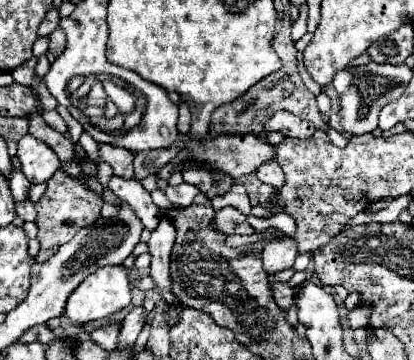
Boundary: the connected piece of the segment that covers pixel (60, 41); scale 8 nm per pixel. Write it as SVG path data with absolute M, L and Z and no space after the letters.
M58 27L58 29L54 29L48 37L50 37L50 53L60 55L60 53L62 53L62 49L66 47L66 37L64 37L62 29L60 29L60 27Z

